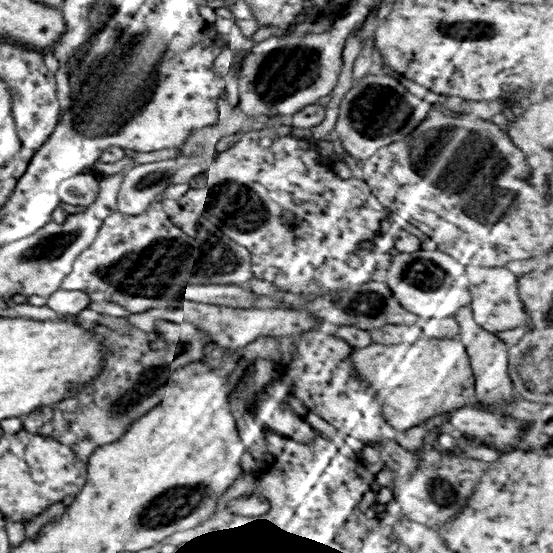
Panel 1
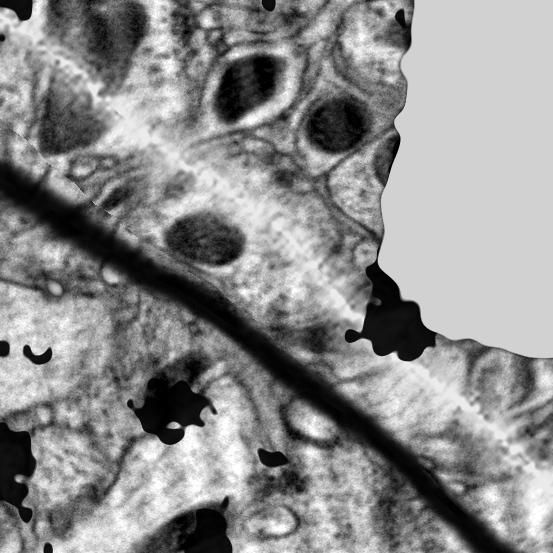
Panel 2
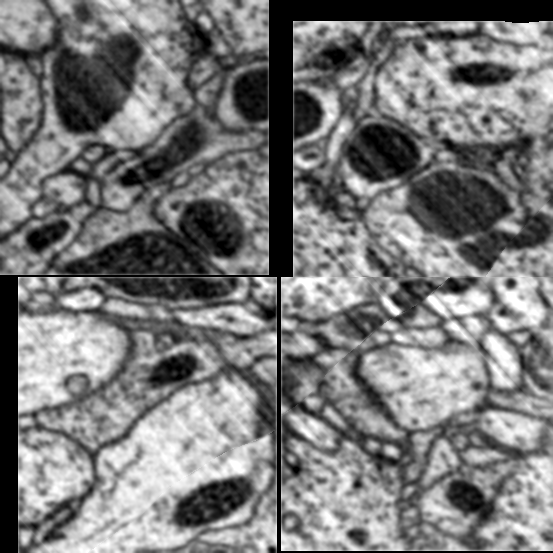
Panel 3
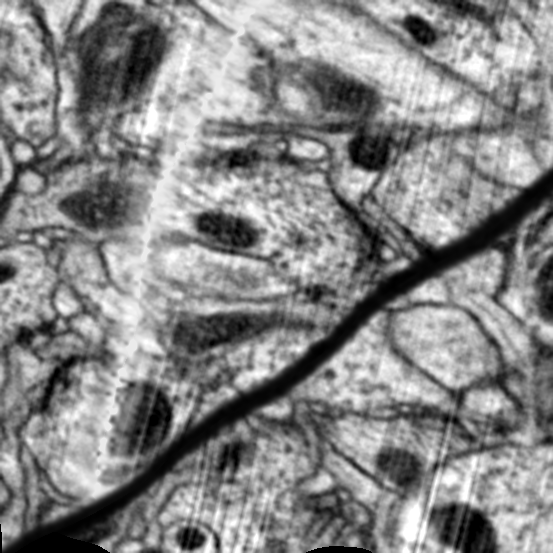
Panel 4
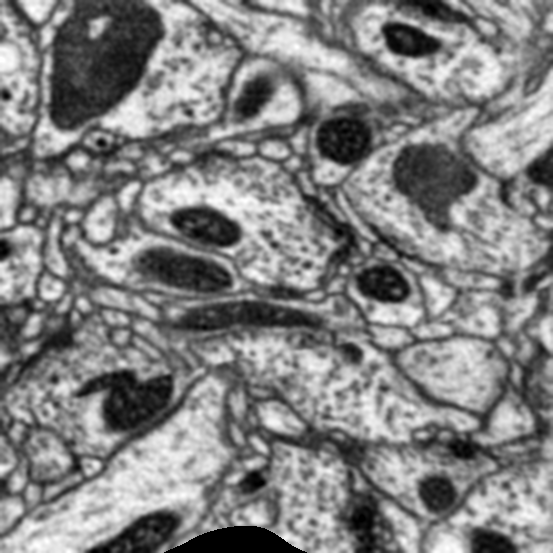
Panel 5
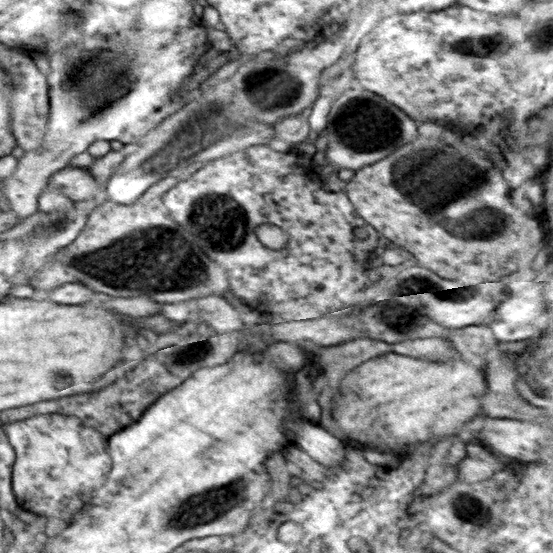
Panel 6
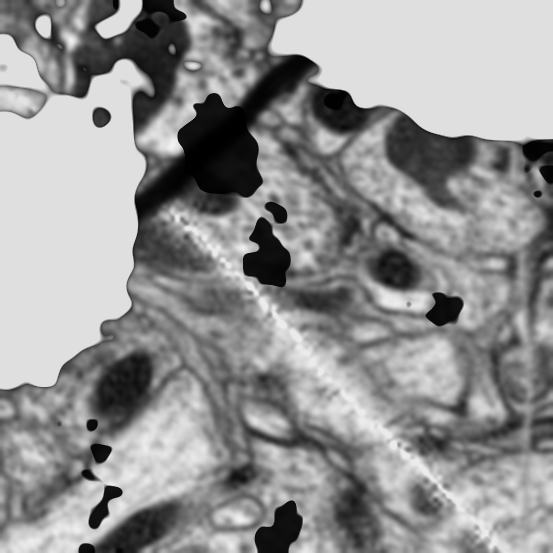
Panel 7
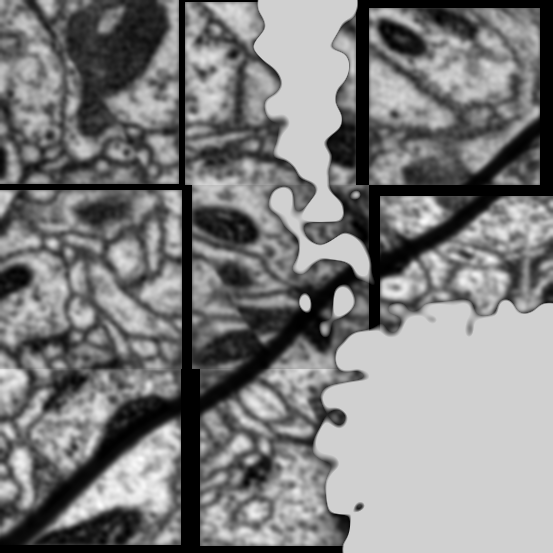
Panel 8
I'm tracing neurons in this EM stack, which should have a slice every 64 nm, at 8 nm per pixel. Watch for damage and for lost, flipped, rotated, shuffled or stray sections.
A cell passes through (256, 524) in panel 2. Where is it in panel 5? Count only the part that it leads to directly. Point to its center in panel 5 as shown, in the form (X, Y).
(259, 515)

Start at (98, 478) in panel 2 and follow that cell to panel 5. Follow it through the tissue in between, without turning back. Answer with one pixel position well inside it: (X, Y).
(50, 459)

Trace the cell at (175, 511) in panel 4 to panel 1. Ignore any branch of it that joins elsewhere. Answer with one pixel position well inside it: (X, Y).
(322, 518)

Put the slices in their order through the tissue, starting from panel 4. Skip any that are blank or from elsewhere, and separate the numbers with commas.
4, 8, 5, 7, 2, 1, 3, 6

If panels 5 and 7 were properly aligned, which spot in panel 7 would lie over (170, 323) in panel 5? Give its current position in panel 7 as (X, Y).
(176, 305)

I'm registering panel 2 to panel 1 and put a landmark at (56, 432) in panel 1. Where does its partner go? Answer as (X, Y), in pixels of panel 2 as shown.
(91, 423)

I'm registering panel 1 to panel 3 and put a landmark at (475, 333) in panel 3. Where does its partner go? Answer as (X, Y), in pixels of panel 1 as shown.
(460, 334)

